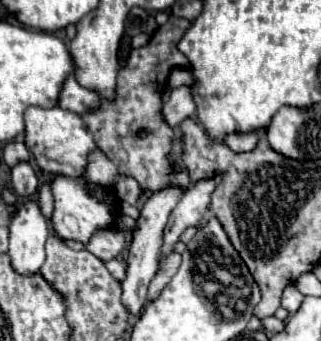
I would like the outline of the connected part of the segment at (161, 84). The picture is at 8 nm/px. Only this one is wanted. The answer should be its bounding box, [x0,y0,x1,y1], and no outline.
[82,16,190,192]

